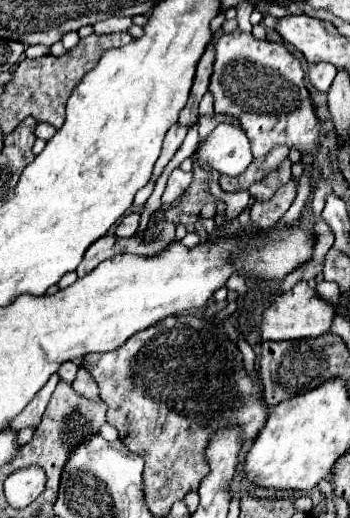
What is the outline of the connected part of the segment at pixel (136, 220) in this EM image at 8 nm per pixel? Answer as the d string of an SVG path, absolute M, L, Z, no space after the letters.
M130 213L130 215L126 215L126 217L118 223L116 235L118 235L118 237L132 237L132 235L136 233L138 225L140 225L140 215L138 215L138 213Z

